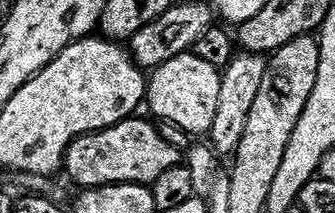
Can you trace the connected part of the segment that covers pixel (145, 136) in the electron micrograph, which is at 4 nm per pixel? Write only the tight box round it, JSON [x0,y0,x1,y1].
[63,115,181,189]

